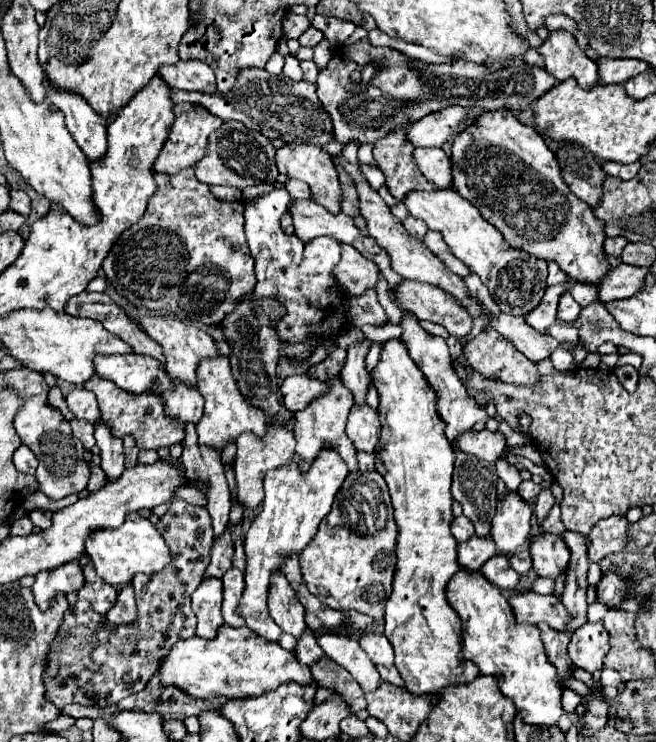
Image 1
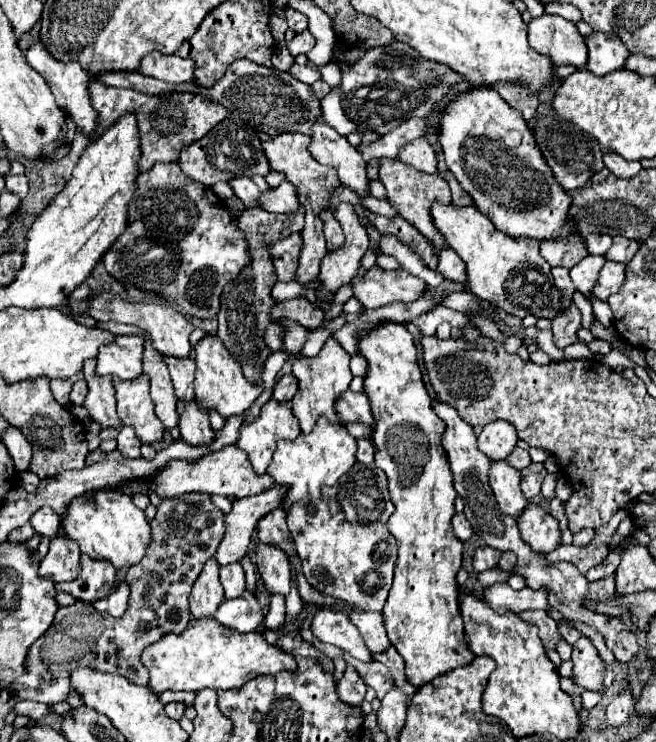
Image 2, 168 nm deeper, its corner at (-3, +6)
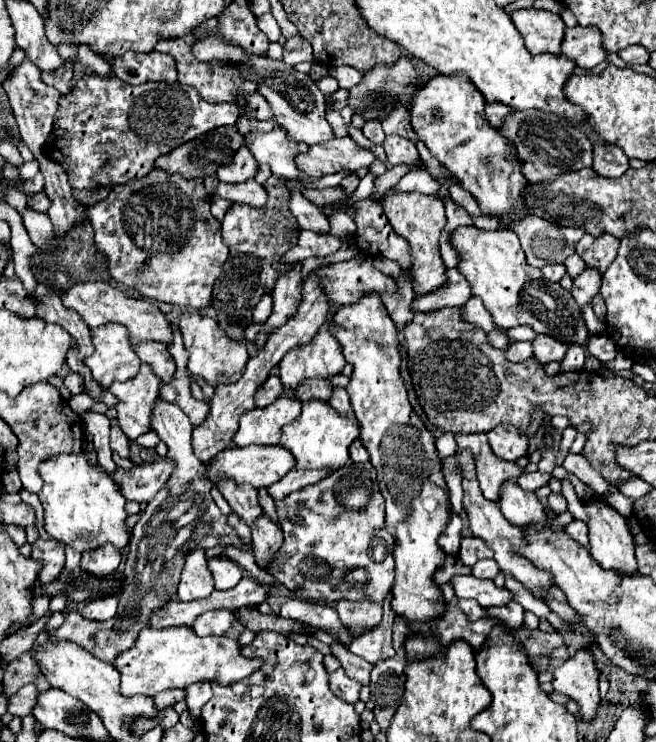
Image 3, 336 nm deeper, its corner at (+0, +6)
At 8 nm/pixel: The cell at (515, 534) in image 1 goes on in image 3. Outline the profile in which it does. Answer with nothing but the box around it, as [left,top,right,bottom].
[456,434,522,500]

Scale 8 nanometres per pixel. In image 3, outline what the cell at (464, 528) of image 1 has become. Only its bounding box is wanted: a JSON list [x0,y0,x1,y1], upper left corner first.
[438,514,462,554]

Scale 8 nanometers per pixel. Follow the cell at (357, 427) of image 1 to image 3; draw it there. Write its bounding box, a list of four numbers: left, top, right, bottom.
[292,378,332,402]

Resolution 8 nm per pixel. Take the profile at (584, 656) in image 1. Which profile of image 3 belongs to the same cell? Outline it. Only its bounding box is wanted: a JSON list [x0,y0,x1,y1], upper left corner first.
[552,652,600,722]

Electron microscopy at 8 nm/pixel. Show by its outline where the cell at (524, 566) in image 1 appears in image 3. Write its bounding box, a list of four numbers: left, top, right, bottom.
[472,560,500,580]

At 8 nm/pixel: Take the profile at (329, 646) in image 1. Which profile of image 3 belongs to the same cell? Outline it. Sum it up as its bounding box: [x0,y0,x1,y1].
[280,598,352,644]

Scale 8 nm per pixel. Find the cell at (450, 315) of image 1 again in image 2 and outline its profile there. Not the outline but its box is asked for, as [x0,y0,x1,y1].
[353,266,427,308]

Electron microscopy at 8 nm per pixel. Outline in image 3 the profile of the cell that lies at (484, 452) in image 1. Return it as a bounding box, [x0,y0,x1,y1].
[488,426,528,462]

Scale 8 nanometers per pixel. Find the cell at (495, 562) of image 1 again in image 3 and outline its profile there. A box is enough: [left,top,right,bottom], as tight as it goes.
[458,536,494,566]

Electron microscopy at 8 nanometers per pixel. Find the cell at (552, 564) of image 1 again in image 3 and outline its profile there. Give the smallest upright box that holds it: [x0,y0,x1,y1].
[498,480,548,528]

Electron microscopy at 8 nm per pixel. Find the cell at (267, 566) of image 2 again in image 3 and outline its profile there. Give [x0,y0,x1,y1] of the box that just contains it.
[252,514,282,566]

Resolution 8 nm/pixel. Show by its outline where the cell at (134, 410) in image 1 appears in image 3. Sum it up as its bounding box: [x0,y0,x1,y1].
[110,364,162,440]

